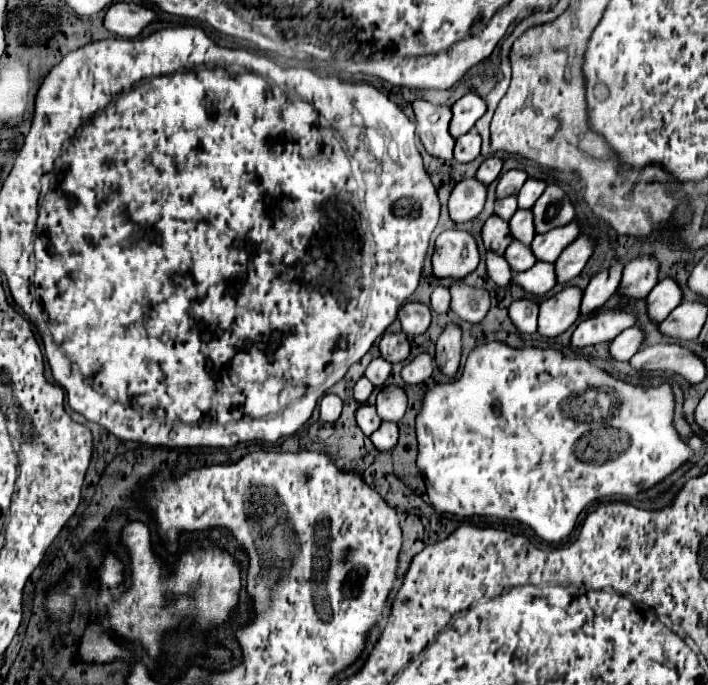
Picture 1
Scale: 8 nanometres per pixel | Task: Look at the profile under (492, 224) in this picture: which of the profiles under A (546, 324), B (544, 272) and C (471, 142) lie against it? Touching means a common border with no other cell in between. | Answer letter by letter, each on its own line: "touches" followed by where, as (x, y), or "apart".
A: apart
B: apart
C: apart

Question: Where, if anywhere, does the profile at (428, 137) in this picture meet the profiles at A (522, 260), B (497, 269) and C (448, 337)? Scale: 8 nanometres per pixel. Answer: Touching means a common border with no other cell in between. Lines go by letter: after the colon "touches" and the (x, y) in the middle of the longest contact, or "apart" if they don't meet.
A: apart
B: apart
C: apart

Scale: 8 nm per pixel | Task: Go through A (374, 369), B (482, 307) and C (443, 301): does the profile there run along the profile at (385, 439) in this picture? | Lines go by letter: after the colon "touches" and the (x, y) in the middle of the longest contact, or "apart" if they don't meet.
A: apart
B: apart
C: apart

